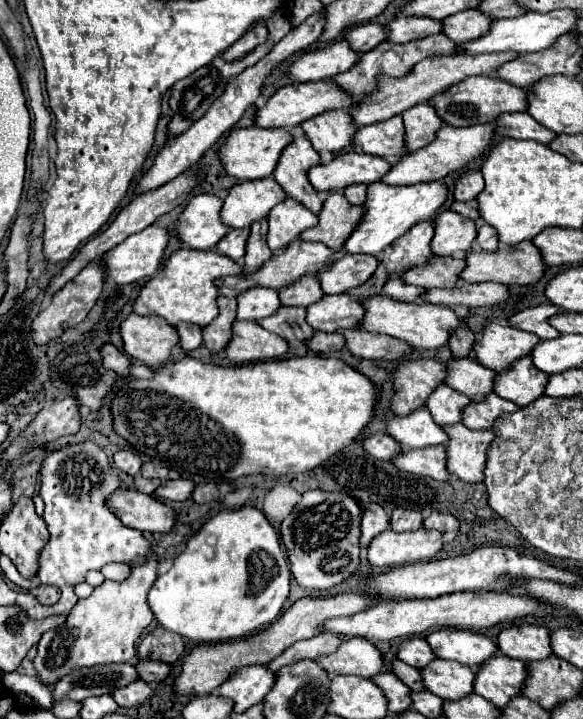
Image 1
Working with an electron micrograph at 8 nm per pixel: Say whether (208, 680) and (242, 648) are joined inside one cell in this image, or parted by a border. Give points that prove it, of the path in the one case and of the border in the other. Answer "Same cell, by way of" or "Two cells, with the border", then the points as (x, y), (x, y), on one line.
Same cell, by way of (226, 664)

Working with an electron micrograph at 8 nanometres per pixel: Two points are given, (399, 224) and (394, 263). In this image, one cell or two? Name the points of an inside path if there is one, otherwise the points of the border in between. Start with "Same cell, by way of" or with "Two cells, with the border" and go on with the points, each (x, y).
Two cells, with the border (378, 256), (378, 254), (381, 254), (381, 251), (385, 250), (385, 247), (388, 247), (395, 239), (406, 235), (409, 229), (412, 229), (419, 223)

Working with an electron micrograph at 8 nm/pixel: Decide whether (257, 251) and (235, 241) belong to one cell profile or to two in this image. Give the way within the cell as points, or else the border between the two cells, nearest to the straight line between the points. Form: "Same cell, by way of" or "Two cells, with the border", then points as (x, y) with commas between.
Two cells, with the border (242, 261), (244, 256), (246, 255), (246, 244), (249, 240), (250, 228)

